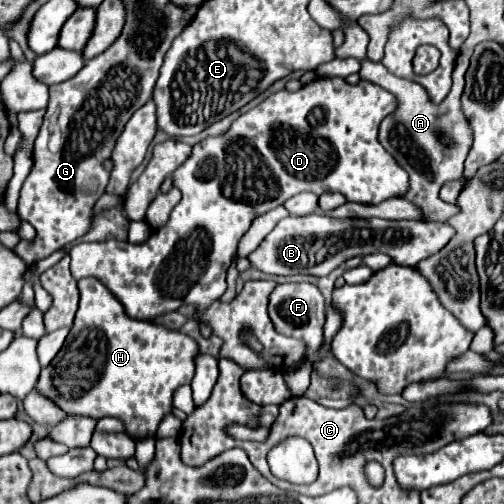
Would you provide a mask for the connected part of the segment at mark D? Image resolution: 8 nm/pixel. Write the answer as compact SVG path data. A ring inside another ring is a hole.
M338 76L316 78L298 92L282 90L270 94L256 108L238 116L228 132L206 138L194 146L190 158L172 174L174 186L182 192L182 200L162 228L154 230L143 244L114 239L74 244L70 248L72 276L77 281L88 276L100 278L122 302L130 318L152 320L178 310L182 304L192 304L198 312L204 312L204 308L224 294L226 270L236 254L236 244L256 216L284 204L300 192L312 192L316 196L340 192L350 202L362 204L380 204L382 200L398 198L408 192L408 174L378 142L380 120L394 112L394 108L396 98L378 84L368 80L348 84Z

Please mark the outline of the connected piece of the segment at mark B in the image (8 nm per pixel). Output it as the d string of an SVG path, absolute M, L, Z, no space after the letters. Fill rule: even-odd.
M324 214L286 216L248 256L250 264L266 274L314 274L328 276L352 256L384 252L400 266L416 266L420 260L440 252L454 236L454 228L442 222L424 220L382 220L382 218L330 218Z

